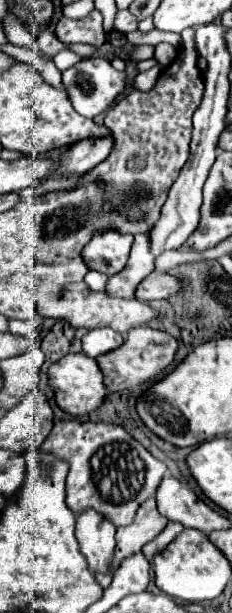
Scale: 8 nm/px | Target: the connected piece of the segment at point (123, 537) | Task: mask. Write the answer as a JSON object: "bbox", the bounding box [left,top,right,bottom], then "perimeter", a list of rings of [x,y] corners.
{"bbox":[113,497,167,569],"perimeter":[[[155,497],[147,499],[139,507],[139,511],[135,515],[135,521],[131,525],[127,525],[127,527],[119,527],[117,529],[117,537],[115,537],[117,539],[117,547],[115,547],[115,563],[113,563],[113,569],[117,569],[119,563],[125,557],[131,557],[145,543],[149,543],[155,535],[159,535],[165,525],[167,525],[167,517],[163,517],[157,511]]]}

